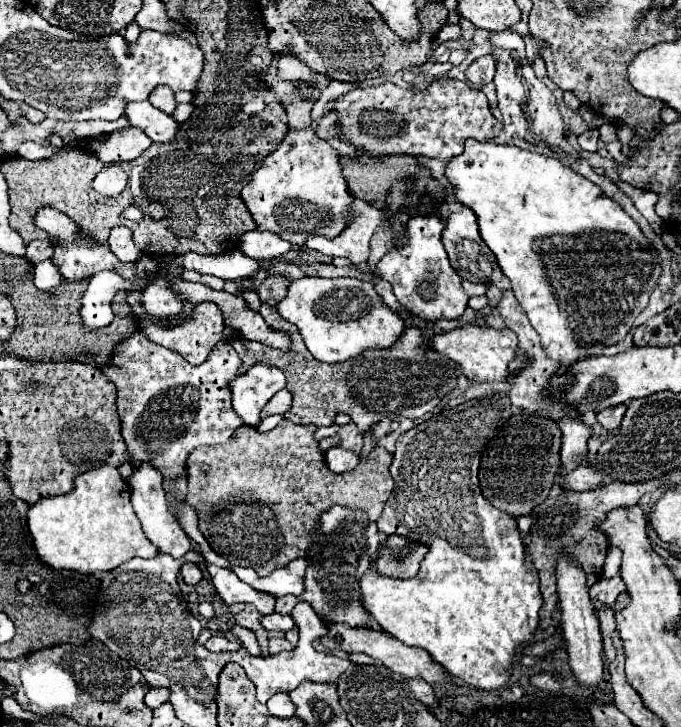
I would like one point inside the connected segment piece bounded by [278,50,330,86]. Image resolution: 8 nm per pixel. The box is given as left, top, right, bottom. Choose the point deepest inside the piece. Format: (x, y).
(290, 68)

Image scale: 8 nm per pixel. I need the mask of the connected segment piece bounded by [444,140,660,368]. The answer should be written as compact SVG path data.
M466 140L464 144L464 152L460 156L454 156L444 170L448 182L454 188L454 196L458 202L462 202L464 206L468 206L470 210L476 212L478 218L478 230L482 240L486 242L486 246L494 252L496 262L500 266L500 270L504 272L504 276L510 280L512 284L512 292L518 298L520 306L524 308L524 312L530 318L530 324L534 326L534 330L540 334L542 338L542 346L544 352L560 362L564 368L570 368L574 362L588 358L588 356L596 356L602 348L616 344L620 338L624 338L632 326L634 326L634 318L648 306L648 298L652 288L656 286L658 278L660 278L660 264L656 258L646 262L646 236L640 232L638 224L608 196L604 196L600 192L600 188L596 184L592 184L590 180L586 180L584 176L576 174L572 168L564 166L560 160L556 158L548 158L544 154L534 154L530 150L522 150L518 146L500 146L500 144L492 144L492 142L478 142L478 140Z

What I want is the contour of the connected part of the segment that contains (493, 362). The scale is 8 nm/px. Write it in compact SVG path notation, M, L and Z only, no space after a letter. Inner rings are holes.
M464 324L450 332L434 334L432 338L424 340L426 348L432 348L450 360L458 364L462 374L474 382L486 382L486 380L502 380L506 382L508 376L508 362L516 356L518 350L518 338L512 330L496 330L496 328L482 328L476 324Z

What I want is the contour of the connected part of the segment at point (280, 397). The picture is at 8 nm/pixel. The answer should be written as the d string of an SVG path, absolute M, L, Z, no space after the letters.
M284 388L284 390L280 390L280 392L266 404L266 408L262 410L262 418L272 416L272 414L284 414L284 412L290 408L290 404L292 404L292 396L290 396L290 392Z

